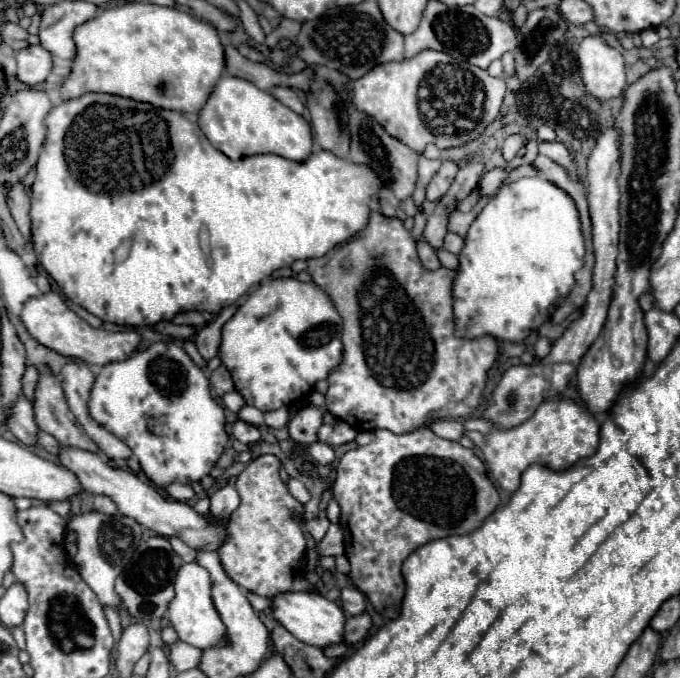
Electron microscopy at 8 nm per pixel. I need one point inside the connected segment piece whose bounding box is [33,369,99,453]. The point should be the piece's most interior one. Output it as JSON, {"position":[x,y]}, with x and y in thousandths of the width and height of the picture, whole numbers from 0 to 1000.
{"position":[74,599]}

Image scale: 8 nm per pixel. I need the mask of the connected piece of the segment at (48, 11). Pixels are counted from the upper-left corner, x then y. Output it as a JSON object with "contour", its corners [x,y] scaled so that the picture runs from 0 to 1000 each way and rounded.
{"contour":[[[90,1],[66,10],[57,37],[60,69],[90,87],[107,87],[110,63],[104,49],[113,37],[131,31],[140,16],[143,7],[128,1]]]}

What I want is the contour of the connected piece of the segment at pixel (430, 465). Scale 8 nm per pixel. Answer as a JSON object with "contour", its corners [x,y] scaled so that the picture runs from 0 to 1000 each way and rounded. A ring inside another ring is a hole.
{"contour":[[[628,630],[590,642],[569,633],[531,636],[522,653],[525,659],[501,674],[496,706],[490,712],[490,733],[501,748],[499,774],[507,786],[507,819],[516,830],[516,857],[522,866],[540,878],[566,913],[581,913],[590,904],[596,881],[596,854],[590,845],[593,827],[631,798],[684,789],[701,780],[710,765],[731,751],[734,727],[696,662],[684,662],[672,650],[649,647]]]}

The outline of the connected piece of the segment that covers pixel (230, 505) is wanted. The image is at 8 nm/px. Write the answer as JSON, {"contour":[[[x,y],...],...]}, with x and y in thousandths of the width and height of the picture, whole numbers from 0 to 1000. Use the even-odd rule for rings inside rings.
{"contour":[[[328,715],[310,727],[310,760],[316,765],[328,765],[340,760],[351,745],[351,727],[343,715]]]}

